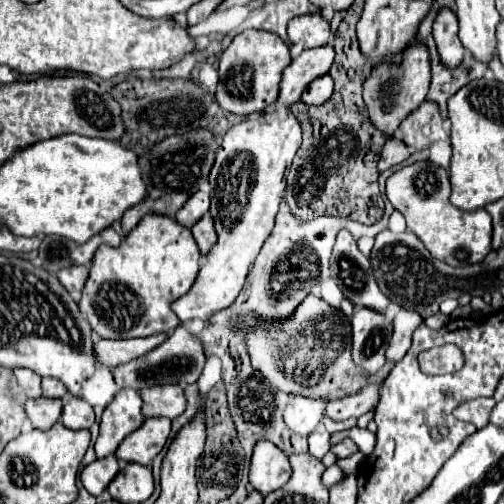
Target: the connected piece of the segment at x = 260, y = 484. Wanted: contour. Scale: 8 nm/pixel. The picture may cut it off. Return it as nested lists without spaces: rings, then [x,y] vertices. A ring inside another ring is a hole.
[[[257,442],[251,458],[249,482],[263,496],[283,488],[291,478],[291,466],[287,454],[283,454],[271,442]]]

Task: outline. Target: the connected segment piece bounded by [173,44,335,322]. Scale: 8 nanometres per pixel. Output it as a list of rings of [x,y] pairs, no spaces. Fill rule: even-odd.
[[[331,44],[303,50],[283,72],[281,92],[273,112],[253,114],[247,122],[233,126],[217,150],[217,158],[209,176],[211,210],[217,228],[217,246],[205,256],[193,288],[173,302],[173,310],[181,322],[201,318],[209,320],[223,308],[229,308],[245,286],[245,278],[273,230],[275,216],[285,190],[285,172],[301,144],[301,126],[289,106],[299,102],[303,90],[319,76],[327,74],[335,60]]]

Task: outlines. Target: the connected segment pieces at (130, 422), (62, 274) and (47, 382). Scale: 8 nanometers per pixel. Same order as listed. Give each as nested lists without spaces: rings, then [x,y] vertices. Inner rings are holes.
[[[119,390],[113,402],[105,408],[101,418],[101,432],[95,442],[97,458],[115,454],[125,436],[137,430],[143,424],[141,414],[141,396],[135,390]]]
[[[71,266],[69,270],[59,270],[57,278],[59,278],[59,282],[65,286],[65,290],[69,294],[79,296],[85,282],[87,282],[87,272],[89,272],[87,266]]]
[[[43,378],[43,396],[45,398],[65,398],[67,386],[55,378]]]

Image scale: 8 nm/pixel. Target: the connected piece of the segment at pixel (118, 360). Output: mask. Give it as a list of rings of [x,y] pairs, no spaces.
[[[153,334],[147,338],[131,338],[131,340],[105,340],[99,338],[93,344],[93,354],[99,366],[115,368],[119,364],[131,362],[133,358],[139,358],[141,354],[147,354],[153,350],[153,346],[159,346],[167,336],[165,334]]]

